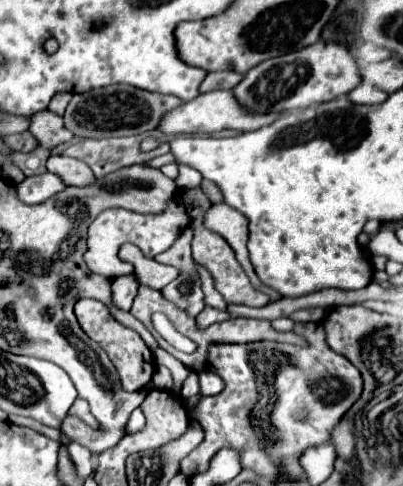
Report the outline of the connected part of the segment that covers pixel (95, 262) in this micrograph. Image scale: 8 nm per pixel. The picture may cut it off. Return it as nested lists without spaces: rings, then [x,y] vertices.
[[[177,195],[169,207],[165,209],[165,213],[161,215],[139,215],[127,209],[107,209],[103,211],[91,225],[87,231],[87,253],[85,253],[85,263],[93,273],[105,275],[109,279],[121,277],[131,273],[133,265],[127,261],[119,259],[119,247],[123,243],[133,243],[137,245],[147,257],[155,257],[159,253],[163,253],[165,249],[169,249],[173,245],[173,241],[179,237],[179,233],[189,225],[189,213],[181,201],[181,195]]]

